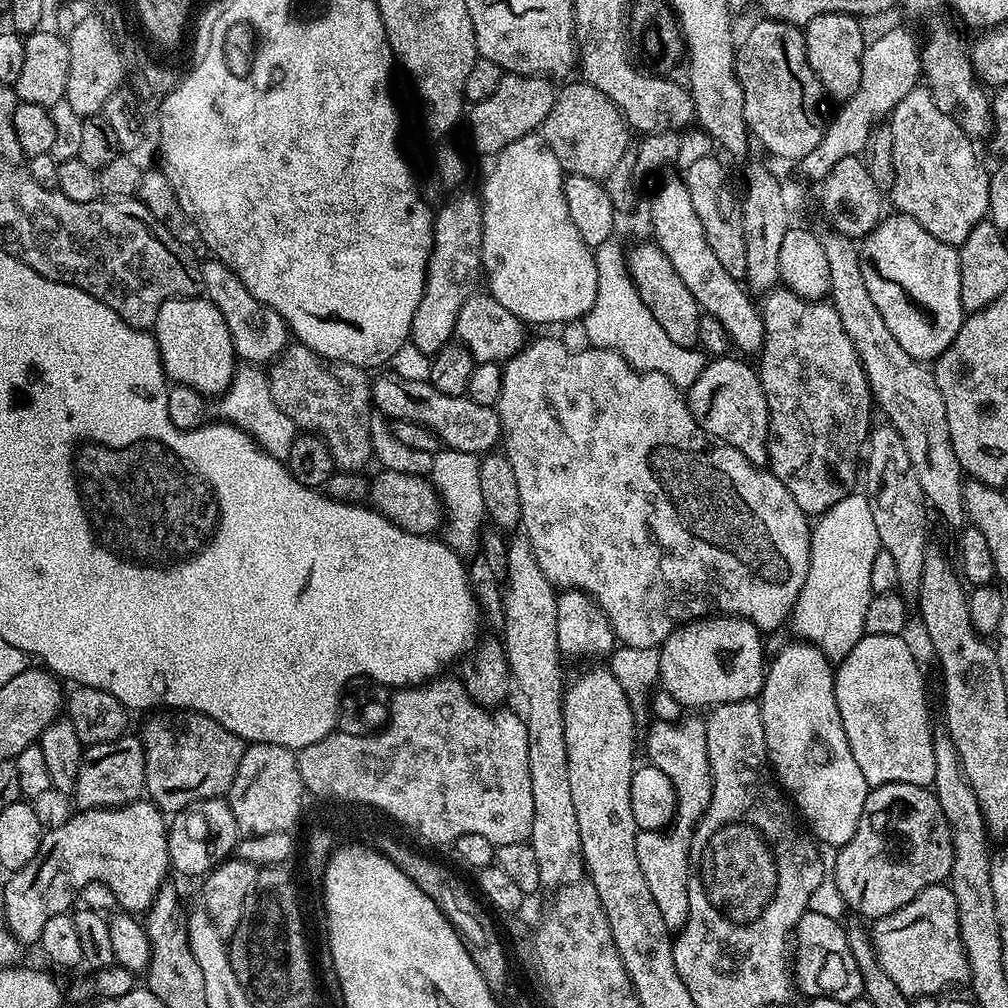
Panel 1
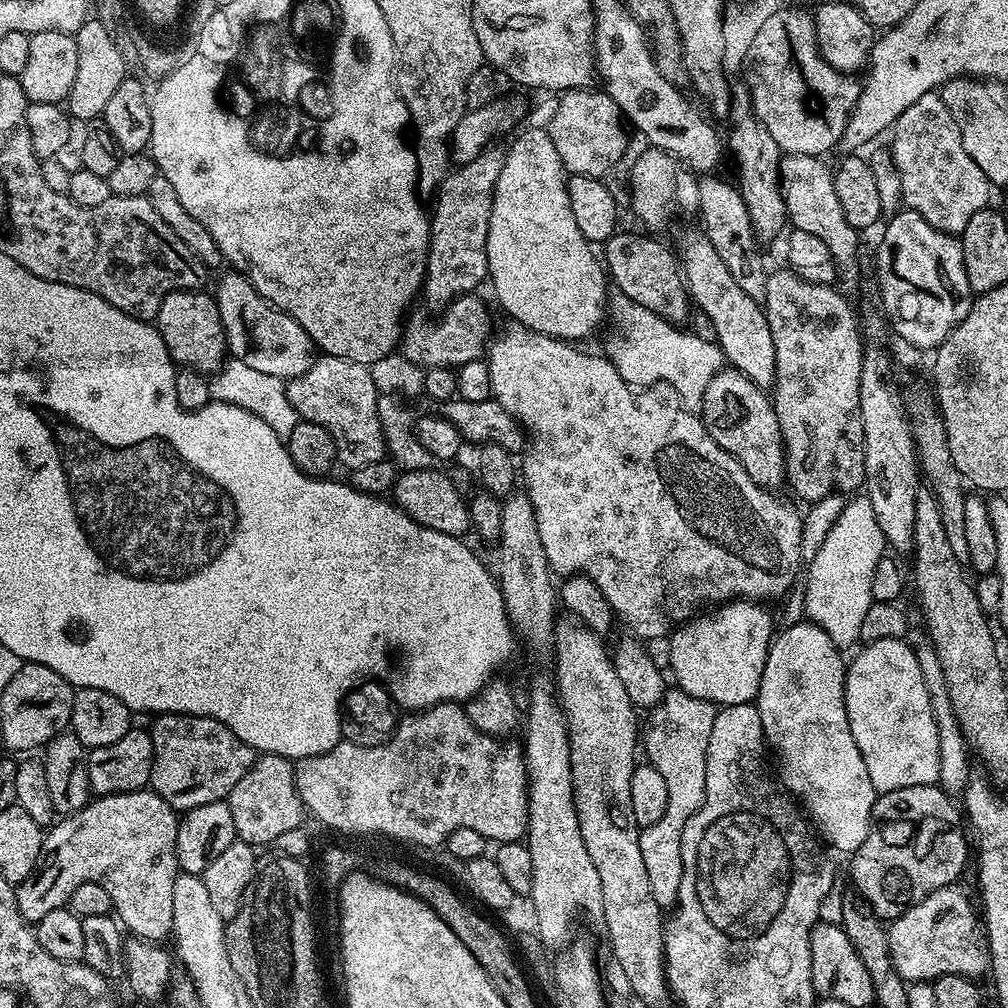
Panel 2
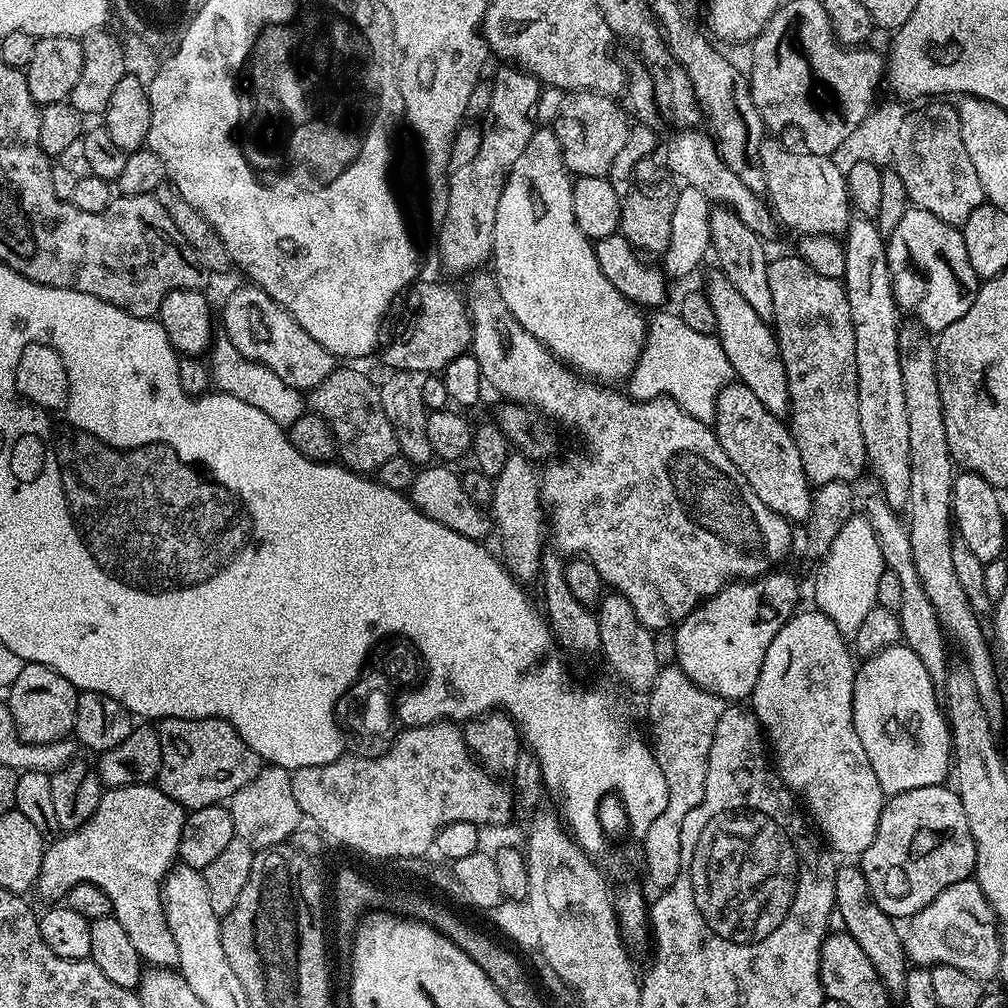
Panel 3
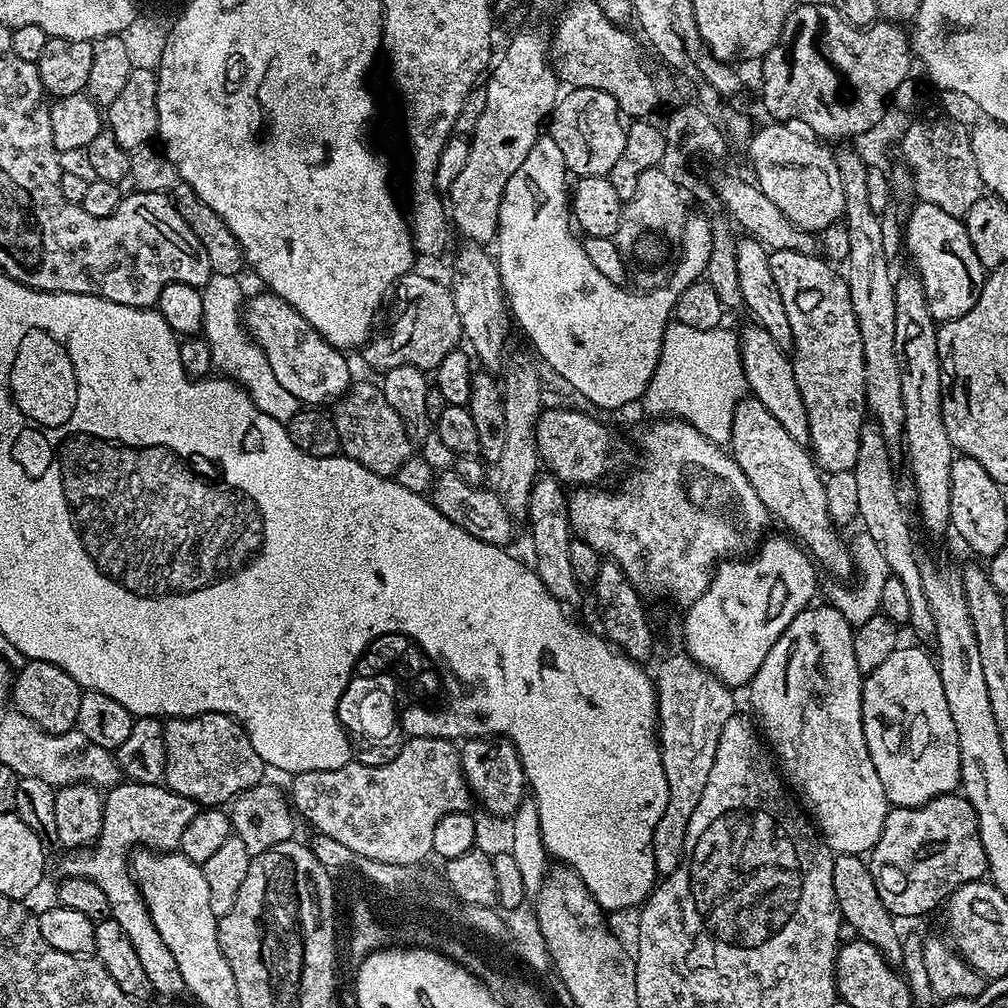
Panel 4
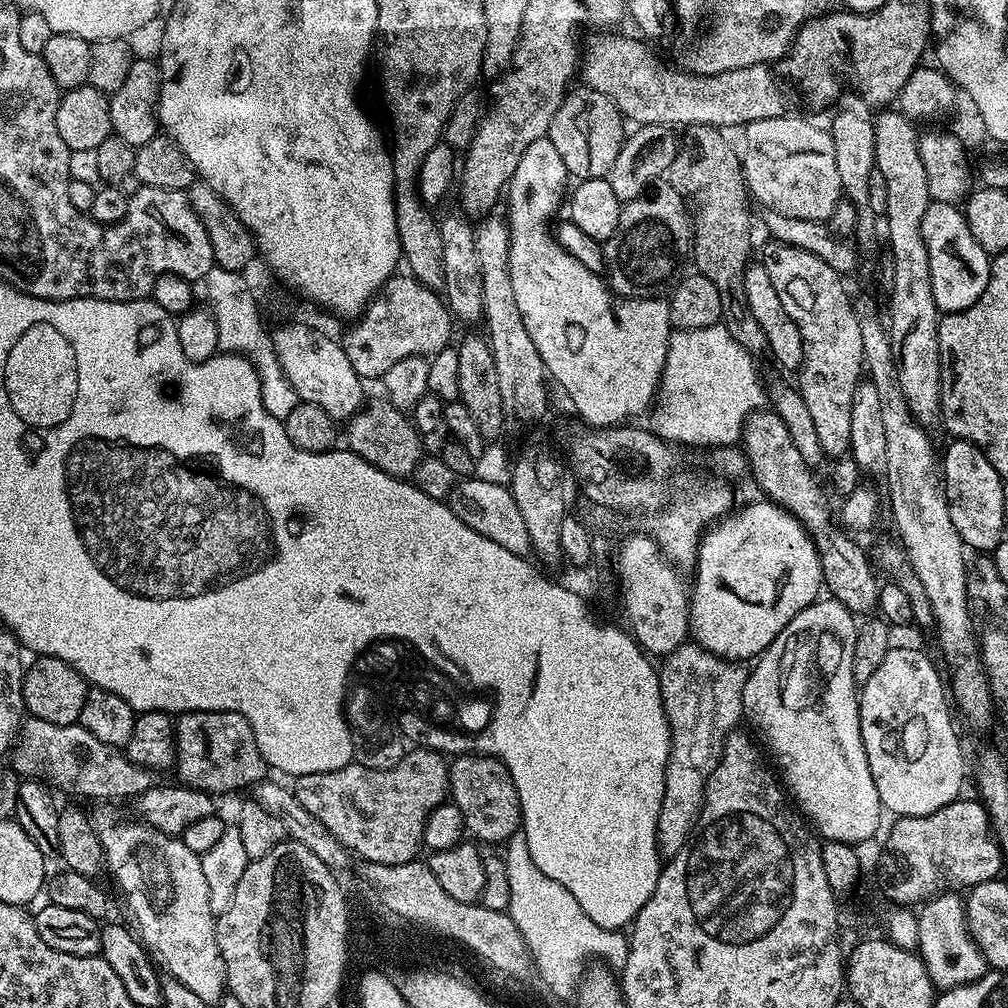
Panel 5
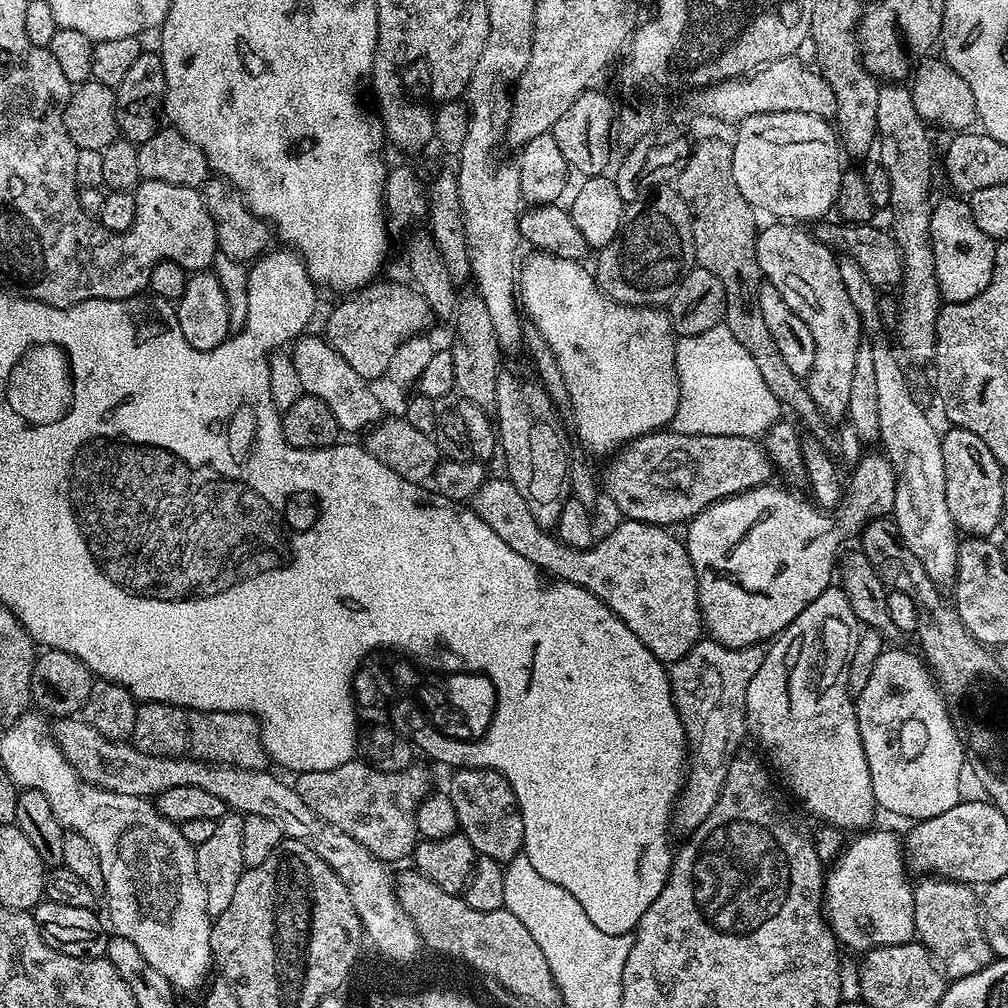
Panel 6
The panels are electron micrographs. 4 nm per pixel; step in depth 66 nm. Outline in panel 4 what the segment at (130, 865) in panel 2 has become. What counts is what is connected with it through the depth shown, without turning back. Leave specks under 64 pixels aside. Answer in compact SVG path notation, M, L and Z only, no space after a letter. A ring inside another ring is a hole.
M121 782L107 789L104 796L102 830L96 843L69 851L65 855L68 857L64 860L62 870L64 876L90 878L90 882L98 882L98 886L102 886L106 898L110 898L111 919L119 922L122 930L126 930L128 939L142 961L142 970L146 970L146 978L150 978L153 993L161 992L164 996L185 995L182 970L178 970L178 962L174 962L170 946L166 946L162 934L158 934L140 887L132 878L130 853L141 846L151 846L161 852L179 849L182 830L190 826L190 818L194 818L197 811L198 805L193 800L182 798L182 794L171 792L166 786Z

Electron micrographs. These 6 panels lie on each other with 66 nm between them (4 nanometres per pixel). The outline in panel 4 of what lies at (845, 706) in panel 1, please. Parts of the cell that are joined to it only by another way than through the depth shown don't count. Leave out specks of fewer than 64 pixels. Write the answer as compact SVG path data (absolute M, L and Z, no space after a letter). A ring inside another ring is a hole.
M897 647L888 658L873 672L863 677L862 690L862 730L866 738L866 746L870 750L870 758L874 762L874 770L878 770L878 779L882 781L882 790L886 790L889 805L897 808L917 808L939 796L955 793L960 787L960 755L958 754L958 730L954 730L954 718L950 718L950 706L946 706L946 693L942 690L942 678L936 669L935 659L928 656L920 648Z

